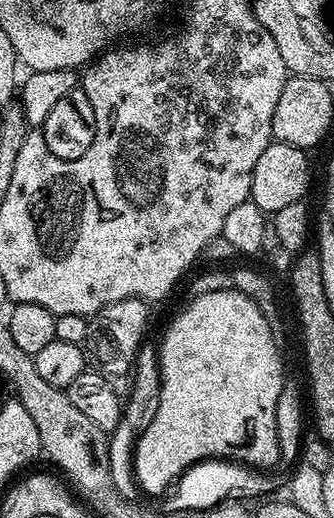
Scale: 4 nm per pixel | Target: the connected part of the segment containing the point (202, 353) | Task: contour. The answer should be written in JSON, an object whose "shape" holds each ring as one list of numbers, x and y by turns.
{"shape":[[236,289,198,294,191,301,192,303,169,324,168,331,164,334,164,343,160,342,158,346,158,369,160,372,158,401,155,403,154,413,149,417,144,429,137,437,134,451,134,473,137,482,140,483,140,489,145,495,160,493,163,495,188,469,209,459,223,459,251,468,268,468,264,466,272,465,275,467,280,460,275,412,277,411,279,393,285,386,286,374,284,374,283,364,280,363,280,350,276,347,278,338,272,334,271,325,267,323,258,304]]}

